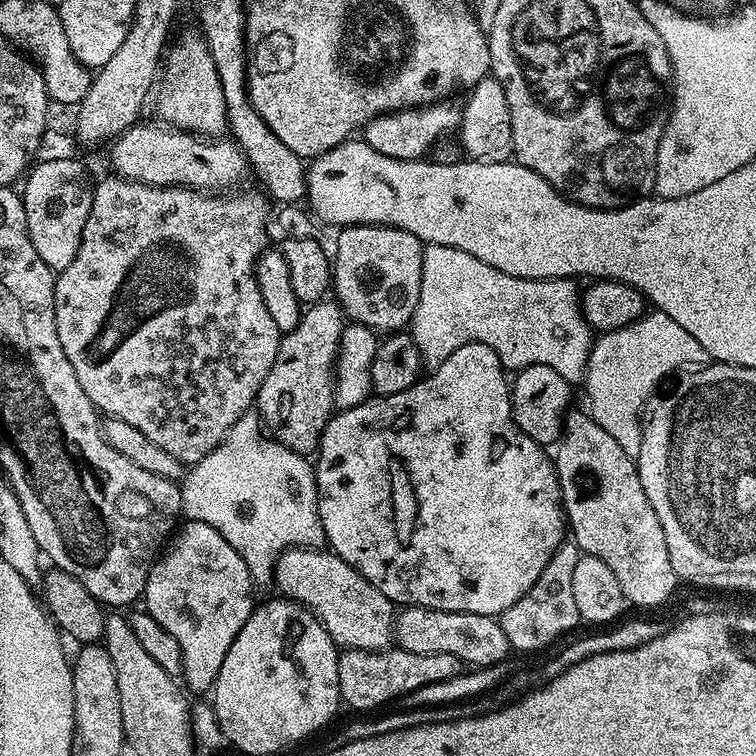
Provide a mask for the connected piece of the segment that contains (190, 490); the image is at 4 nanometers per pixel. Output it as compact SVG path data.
M252 410L245 412L242 418L238 418L238 422L234 422L234 426L230 426L226 438L214 450L210 450L210 454L206 454L206 458L202 458L199 462L191 465L191 467L187 469L186 475L180 484L180 506L183 515L187 517L188 520L206 522L210 526L214 526L218 530L218 534L222 534L222 538L226 538L226 542L230 542L230 546L234 546L234 550L238 550L238 554L242 554L242 562L246 562L253 581L255 581L257 585L271 585L273 583L276 570L276 557L286 551L286 549L325 547L324 527L320 521L320 515L318 514L319 501L320 499L316 493L316 474L309 457L300 456L298 453L290 451L286 446L282 446L277 440L269 438L266 435L264 425L260 422L259 415Z

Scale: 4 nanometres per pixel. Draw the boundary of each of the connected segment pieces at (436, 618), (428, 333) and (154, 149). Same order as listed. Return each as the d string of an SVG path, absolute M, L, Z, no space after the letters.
M404 606L399 609L394 640L397 645L414 654L454 654L461 665L473 669L507 661L510 656L508 639L502 634L499 619L469 612L430 610Z
M430 244L422 254L422 290L412 315L410 335L429 369L437 368L446 358L450 358L458 346L482 342L498 354L505 369L519 370L535 364L550 366L550 370L558 370L568 384L576 386L586 374L588 351L594 343L594 329L584 321L582 296L578 288L576 292L576 283L572 278L527 280L502 274L502 270L494 270L494 266L478 262L474 254L466 254L466 250Z
M137 122L132 125L131 128L126 129L121 136L116 137L111 141L110 147L112 148L108 152L108 160L112 163L111 171L117 176L122 176L126 180L133 180L134 182L142 182L143 184L149 184L150 186L158 186L159 188L194 188L197 190L203 190L209 194L220 194L225 190L235 189L244 180L244 175L249 175L250 167L248 160L244 156L243 151L239 146L231 139L228 138L205 138L203 136L197 136L194 132L183 132L181 128L173 128L171 126L165 126L163 123L155 122L156 124L144 124L145 122Z

